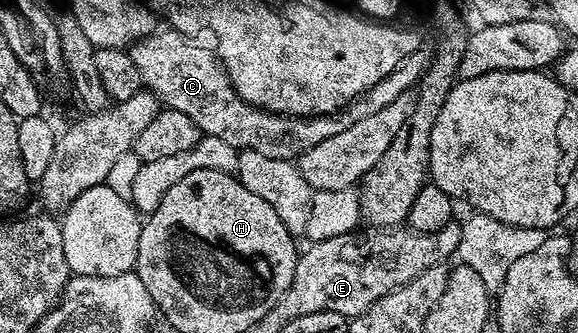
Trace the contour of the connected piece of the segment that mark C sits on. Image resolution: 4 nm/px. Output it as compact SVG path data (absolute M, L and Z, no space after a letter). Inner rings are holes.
M172 27L164 28L148 33L128 50L131 59L135 59L135 67L139 67L142 86L155 94L164 108L183 111L183 115L187 115L187 119L191 119L204 136L223 139L239 151L250 149L270 159L291 162L296 162L303 151L311 151L315 143L323 143L323 139L331 139L331 135L347 131L347 127L359 123L359 119L375 115L375 111L387 107L393 100L399 99L399 95L410 92L433 58L433 49L429 47L411 51L411 55L404 57L391 75L379 79L373 89L355 98L350 105L344 105L340 111L321 113L318 117L289 117L285 113L268 113L266 109L247 103L229 82L212 48L204 49L196 45L192 36L179 33Z

